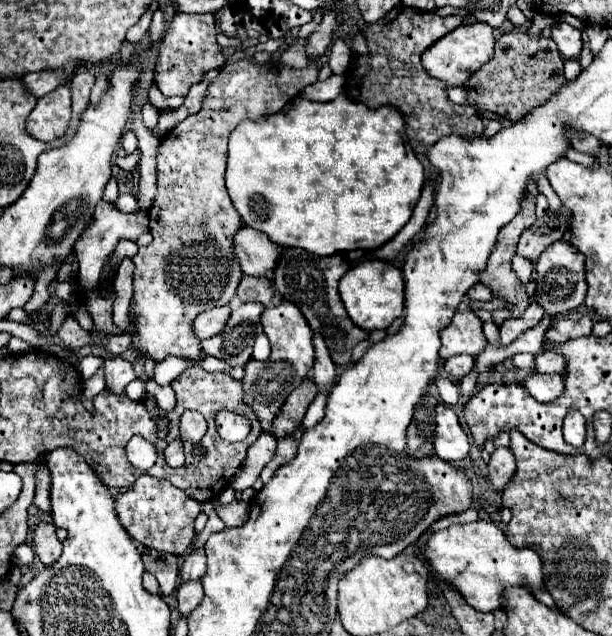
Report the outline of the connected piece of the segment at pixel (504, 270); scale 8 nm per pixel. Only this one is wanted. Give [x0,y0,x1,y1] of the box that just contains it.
[481,196,537,318]

